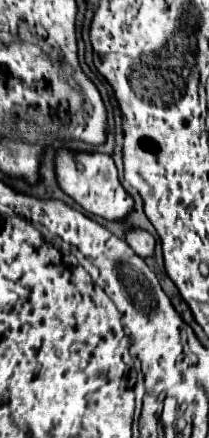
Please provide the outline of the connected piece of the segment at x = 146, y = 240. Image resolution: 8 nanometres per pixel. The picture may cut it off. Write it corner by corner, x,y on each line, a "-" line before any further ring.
136,229
136,231
130,231
130,233
126,235
126,241
128,241
128,245
134,249
136,255
140,255
140,257
152,257
152,255
154,255
154,245
156,245
156,241
154,241
154,237
152,237
150,233

